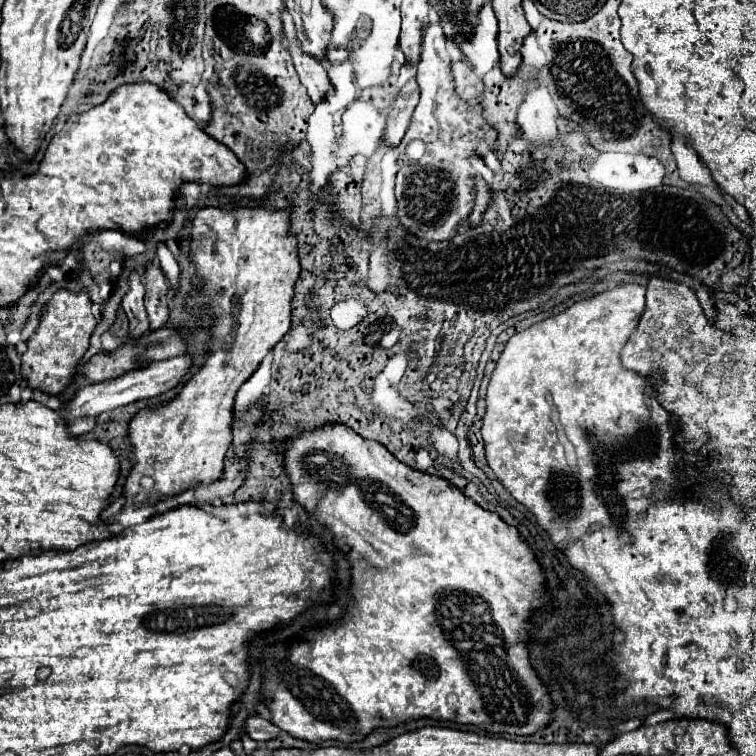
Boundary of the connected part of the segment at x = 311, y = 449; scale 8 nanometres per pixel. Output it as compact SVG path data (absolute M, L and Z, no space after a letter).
M326 424L318 430L304 432L286 442L286 474L294 486L294 498L308 510L308 514L318 520L320 524L328 526L334 534L334 542L340 552L346 552L348 560L354 564L352 570L352 600L348 604L348 614L326 628L310 630L308 638L298 644L276 644L268 646L268 658L262 660L266 670L264 680L264 698L266 706L272 714L274 724L288 732L294 738L320 744L324 740L340 740L340 742L362 742L370 732L376 728L394 728L404 722L412 722L418 718L434 718L434 720L448 720L456 724L474 724L484 732L490 734L518 734L518 736L532 736L538 730L546 728L552 720L554 702L550 694L546 694L544 682L538 678L536 670L530 664L528 644L530 644L530 616L544 606L550 606L552 598L546 594L546 576L528 548L528 544L520 538L514 526L508 526L498 514L488 512L466 498L456 486L446 482L444 478L430 476L410 466L398 462L386 446L376 440L366 440L358 436L352 428L342 424Z

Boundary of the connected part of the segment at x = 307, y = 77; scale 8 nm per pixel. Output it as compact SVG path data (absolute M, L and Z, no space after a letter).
M284 36L284 46L290 50L292 58L294 58L294 66L296 66L296 72L300 76L300 82L308 88L308 96L314 104L322 102L330 90L330 80L328 80L328 74L324 70L324 66L312 58L312 56L306 56L300 48L300 42L292 42Z

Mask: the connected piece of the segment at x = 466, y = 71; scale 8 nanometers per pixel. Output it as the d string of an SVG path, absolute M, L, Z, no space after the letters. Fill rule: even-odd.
M454 62L452 72L454 72L454 82L456 82L456 90L460 98L464 100L482 98L482 92L484 92L482 78L476 76L464 62Z

